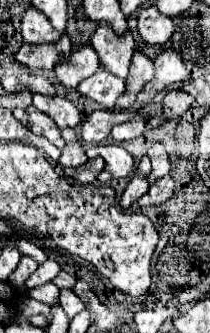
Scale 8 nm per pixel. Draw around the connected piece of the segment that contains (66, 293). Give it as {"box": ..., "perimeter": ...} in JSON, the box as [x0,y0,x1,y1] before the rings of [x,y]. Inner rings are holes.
{"box":[59,289,85,317],"perimeter":[[[61,289],[61,297],[59,297],[59,301],[61,301],[61,307],[67,311],[69,317],[73,317],[73,315],[77,315],[79,311],[85,309],[83,301],[81,301],[71,289]]]}

